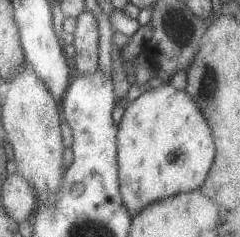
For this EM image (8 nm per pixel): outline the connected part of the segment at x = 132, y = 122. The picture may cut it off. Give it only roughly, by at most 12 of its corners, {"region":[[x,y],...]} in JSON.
{"region":[[168,82],[126,104],[117,179],[131,218],[200,190],[215,155]]}

